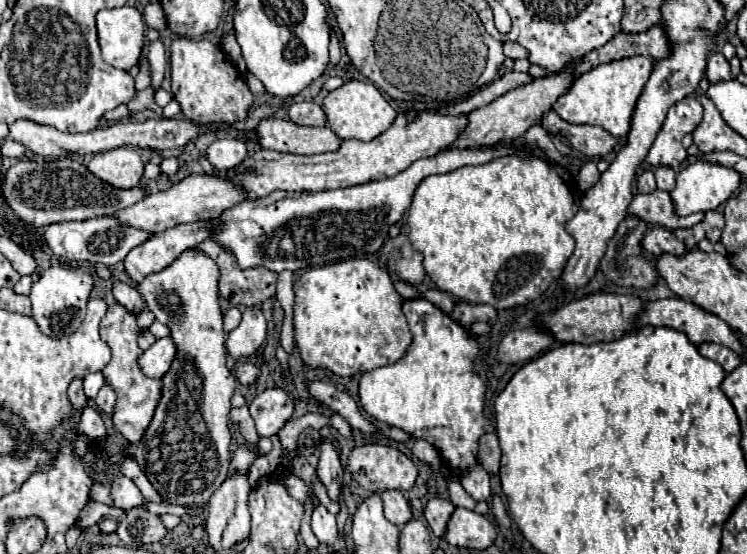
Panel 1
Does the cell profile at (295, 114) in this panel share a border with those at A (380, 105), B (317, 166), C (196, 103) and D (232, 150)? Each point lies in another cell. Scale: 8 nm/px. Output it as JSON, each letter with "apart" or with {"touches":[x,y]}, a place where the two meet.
{"A":{"touches":[325,114]},"B":"apart","C":"apart","D":"apart"}

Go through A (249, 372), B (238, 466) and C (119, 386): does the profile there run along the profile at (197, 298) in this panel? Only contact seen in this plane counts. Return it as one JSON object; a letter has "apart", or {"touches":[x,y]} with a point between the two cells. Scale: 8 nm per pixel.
{"A":{"touches":[235,376]},"B":{"touches":[229,462]},"C":{"touches":[152,414]}}

